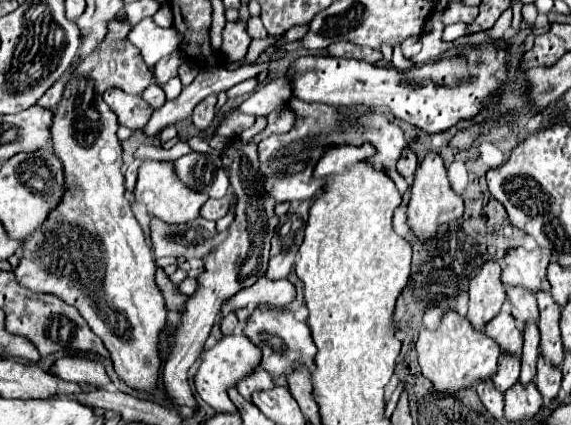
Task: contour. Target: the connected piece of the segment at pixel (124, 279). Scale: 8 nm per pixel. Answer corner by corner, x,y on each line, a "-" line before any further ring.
110,20
108,34
102,46
82,58
70,76
62,100
52,118
50,142
56,156
62,162
66,176
66,194
62,202
46,216
46,222
32,234
24,248
16,272
18,282
32,292
46,292
62,298
74,306
80,316
88,322
92,332
100,336
110,352
116,374
132,388
152,392
156,388
160,356
158,356
158,334
166,326
166,306
160,288
156,286
154,274
156,264
146,236
130,210
130,202
124,196
124,174
122,174
122,146
116,138
118,116
106,106
102,94
111,87
121,87
127,93
142,94
152,83
152,72
144,64
140,50
128,42
132,26
126,20

